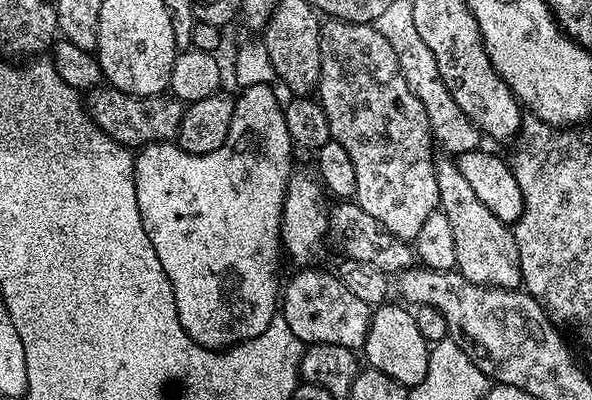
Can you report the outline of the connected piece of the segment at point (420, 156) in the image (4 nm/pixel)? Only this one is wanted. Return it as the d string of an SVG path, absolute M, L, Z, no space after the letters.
M326 20L321 27L321 74L317 93L331 123L331 138L351 155L355 167L356 203L367 215L379 219L391 235L412 242L427 217L438 212L439 183L435 183L435 142L428 125L427 111L412 93L401 74L399 59L391 44L373 25Z

